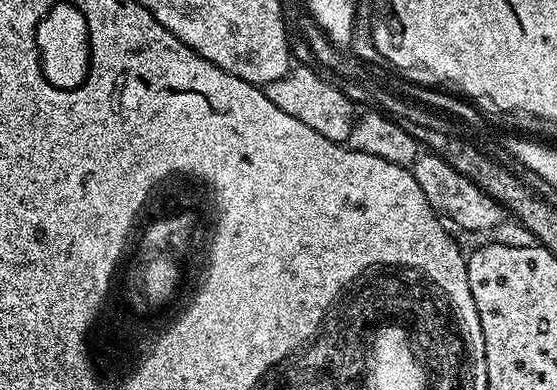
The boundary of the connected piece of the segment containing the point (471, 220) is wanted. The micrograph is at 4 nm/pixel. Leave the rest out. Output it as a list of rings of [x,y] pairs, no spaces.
[[[432,154],[418,155],[411,165],[411,171],[415,182],[419,182],[419,190],[427,198],[427,202],[433,207],[434,212],[440,214],[446,221],[458,224],[461,228],[467,228],[471,232],[492,233],[494,228],[499,227],[507,220],[505,208],[492,200],[475,182],[471,182],[459,170],[455,170],[443,158]]]

